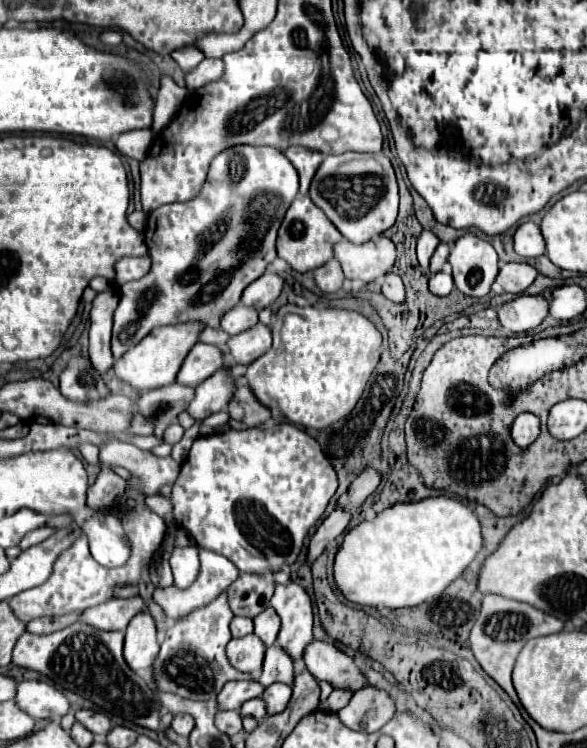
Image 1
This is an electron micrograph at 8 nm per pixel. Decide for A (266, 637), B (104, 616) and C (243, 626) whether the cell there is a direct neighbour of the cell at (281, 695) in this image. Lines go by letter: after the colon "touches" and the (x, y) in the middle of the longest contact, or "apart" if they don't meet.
A: apart
B: apart
C: apart

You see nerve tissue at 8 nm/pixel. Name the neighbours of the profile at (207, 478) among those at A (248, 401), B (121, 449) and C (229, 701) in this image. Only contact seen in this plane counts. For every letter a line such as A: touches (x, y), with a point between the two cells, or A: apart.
A: touches (255, 426)
B: touches (177, 475)
C: apart

